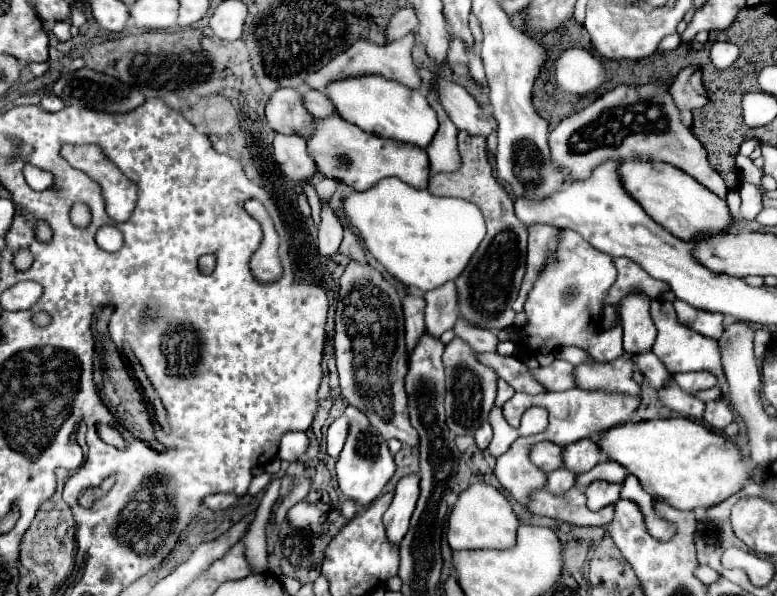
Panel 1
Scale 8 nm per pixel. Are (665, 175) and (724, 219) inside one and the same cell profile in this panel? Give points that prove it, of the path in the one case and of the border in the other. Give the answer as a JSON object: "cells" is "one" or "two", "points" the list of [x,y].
{"cells":"one","points":[[695,203]]}

